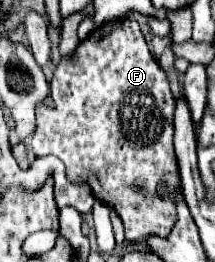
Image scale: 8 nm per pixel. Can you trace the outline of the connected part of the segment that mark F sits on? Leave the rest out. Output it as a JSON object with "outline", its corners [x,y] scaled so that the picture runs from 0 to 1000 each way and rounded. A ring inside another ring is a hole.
{"outline":[[[544,69],[526,84],[488,84],[460,107],[442,107],[386,160],[367,160],[358,176],[358,229],[321,229],[321,221],[284,221],[284,237],[256,260],[256,282],[237,298],[237,374],[256,389],[247,412],[219,412],[205,393],[177,397],[163,420],[167,473],[163,504],[153,504],[153,573],[163,595],[209,595],[209,588],[247,588],[274,611],[293,611],[293,626],[312,634],[312,664],[321,687],[340,695],[405,695],[442,740],[451,763],[470,763],[479,779],[498,779],[507,794],[526,794],[553,832],[572,840],[581,863],[581,908],[609,924],[656,924],[684,901],[721,893],[721,901],[777,901],[795,885],[795,870],[823,847],[823,794],[814,794],[814,756],[805,740],[833,725],[842,695],[833,695],[833,656],[823,656],[823,611],[814,611],[814,580],[805,580],[805,427],[814,427],[814,374],[786,344],[786,313],[767,275],[740,260],[730,229],[712,221],[712,206],[693,198],[693,176],[647,115],[647,92],[619,69]],[[740,702],[767,702],[786,740],[749,748],[740,740]]]}

